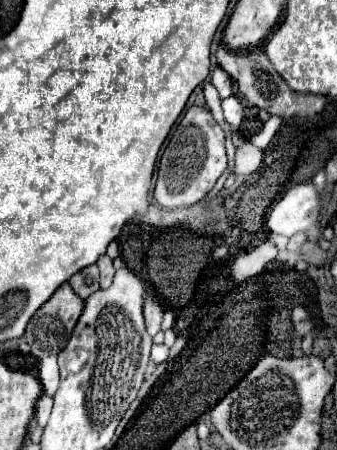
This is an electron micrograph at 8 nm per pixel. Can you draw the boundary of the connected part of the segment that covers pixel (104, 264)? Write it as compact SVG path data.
M102 254L96 262L96 266L100 268L100 286L102 288L108 288L112 284L112 278L114 278L114 266L112 266L112 258Z

